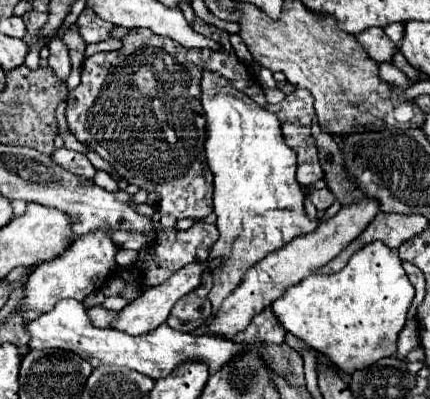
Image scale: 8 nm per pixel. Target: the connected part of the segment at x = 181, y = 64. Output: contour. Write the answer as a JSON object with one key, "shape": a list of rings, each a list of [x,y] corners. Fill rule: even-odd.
{"shape":[[[196,19],[192,27],[222,43],[222,51],[184,49],[172,39],[160,37],[150,29],[128,29],[120,39],[122,47],[118,51],[88,57],[82,65],[82,81],[68,95],[66,107],[68,129],[76,139],[108,161],[124,181],[144,189],[146,193],[156,193],[160,197],[160,215],[172,215],[176,219],[204,219],[212,213],[212,175],[202,147],[206,121],[198,107],[198,79],[202,67],[206,67],[226,75],[234,87],[246,91],[246,95],[280,117],[284,139],[298,153],[296,179],[300,185],[306,187],[324,179],[316,139],[310,133],[314,119],[312,93],[296,89],[286,95],[282,103],[270,105],[256,77],[252,77],[246,65],[238,61],[228,41],[228,33],[204,23],[202,19]],[[194,135],[202,139],[198,145],[194,145]]]}

